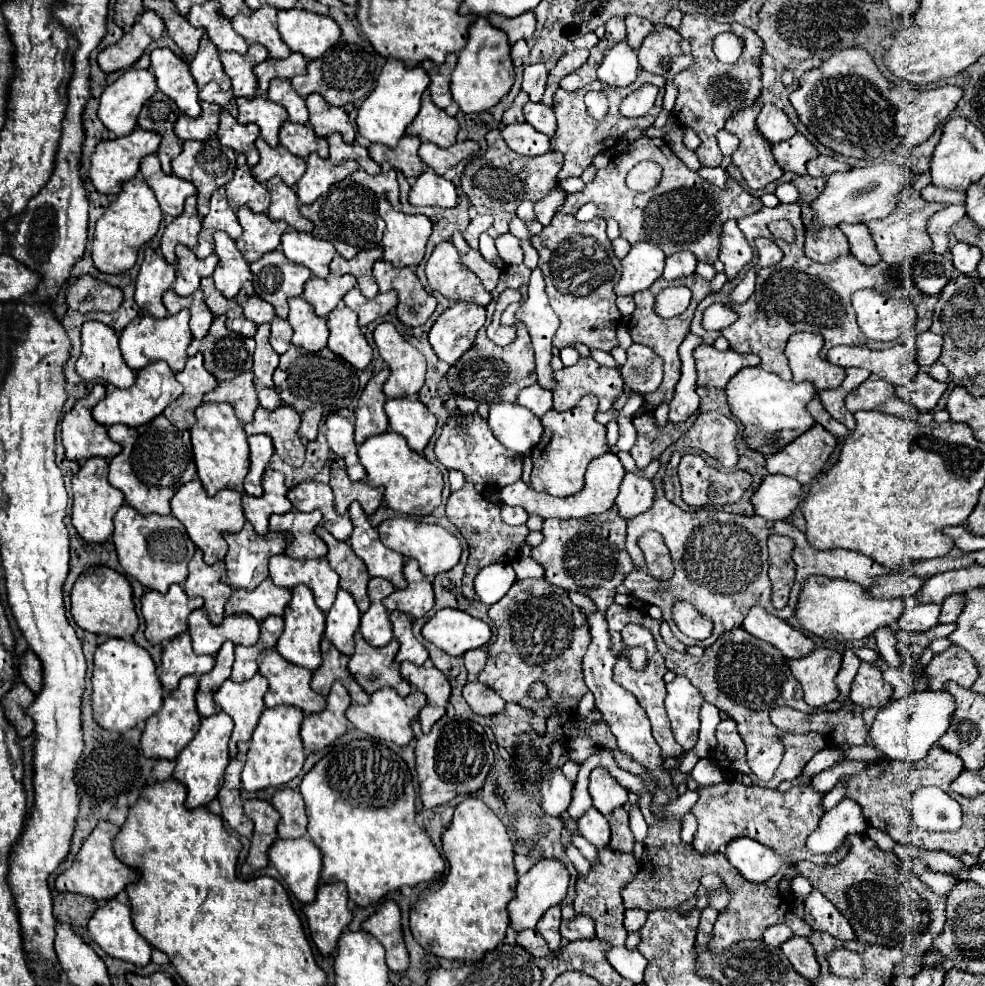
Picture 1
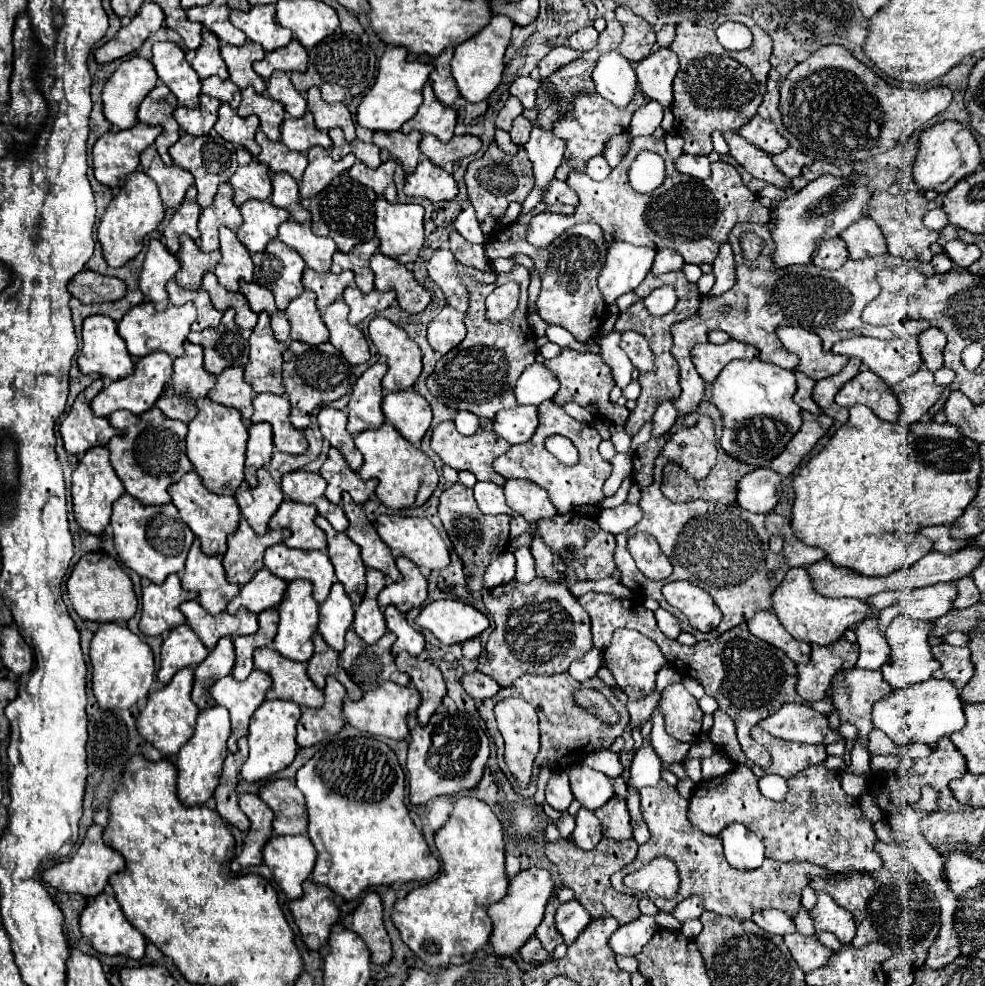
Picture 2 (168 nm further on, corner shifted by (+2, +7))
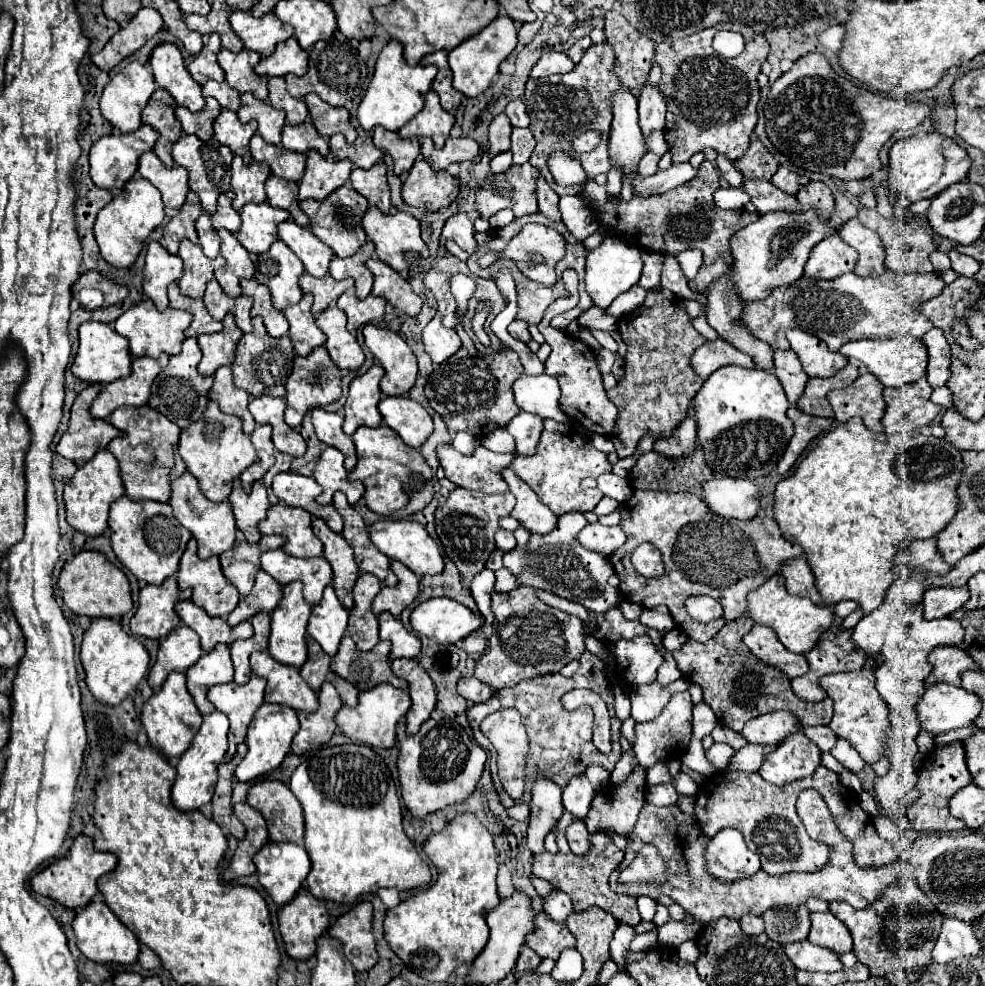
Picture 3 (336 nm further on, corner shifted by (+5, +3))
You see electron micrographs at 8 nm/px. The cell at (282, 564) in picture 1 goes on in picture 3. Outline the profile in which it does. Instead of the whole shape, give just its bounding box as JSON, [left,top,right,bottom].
[261,549,333,605]

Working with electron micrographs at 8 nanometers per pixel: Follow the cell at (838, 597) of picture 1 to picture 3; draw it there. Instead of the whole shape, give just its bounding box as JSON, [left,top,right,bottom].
[747,575,835,653]

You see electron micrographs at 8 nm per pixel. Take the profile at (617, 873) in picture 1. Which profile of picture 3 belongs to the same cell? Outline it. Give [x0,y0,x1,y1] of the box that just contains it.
[533,833,641,927]

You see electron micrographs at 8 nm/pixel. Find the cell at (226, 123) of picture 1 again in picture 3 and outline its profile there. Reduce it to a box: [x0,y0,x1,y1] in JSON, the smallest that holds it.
[213,109,257,161]

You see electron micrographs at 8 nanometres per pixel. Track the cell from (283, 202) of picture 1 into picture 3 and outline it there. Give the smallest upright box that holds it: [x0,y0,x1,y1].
[265,175,309,227]

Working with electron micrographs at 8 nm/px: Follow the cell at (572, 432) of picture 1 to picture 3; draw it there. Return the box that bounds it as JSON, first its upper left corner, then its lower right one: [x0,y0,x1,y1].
[509,419,613,517]

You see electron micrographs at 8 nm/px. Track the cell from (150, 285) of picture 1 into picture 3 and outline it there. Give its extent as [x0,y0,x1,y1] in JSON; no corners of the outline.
[143,241,183,309]

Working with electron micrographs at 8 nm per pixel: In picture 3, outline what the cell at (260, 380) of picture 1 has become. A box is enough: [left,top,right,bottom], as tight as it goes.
[233,317,293,397]

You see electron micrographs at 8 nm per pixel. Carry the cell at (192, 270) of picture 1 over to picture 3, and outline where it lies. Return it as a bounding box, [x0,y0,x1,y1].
[179,239,223,299]

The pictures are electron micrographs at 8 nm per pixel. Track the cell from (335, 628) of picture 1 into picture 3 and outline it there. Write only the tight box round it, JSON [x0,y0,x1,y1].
[307,585,349,655]

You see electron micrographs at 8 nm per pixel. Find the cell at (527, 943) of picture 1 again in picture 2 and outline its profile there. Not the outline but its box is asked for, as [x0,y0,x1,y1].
[520,937,548,963]

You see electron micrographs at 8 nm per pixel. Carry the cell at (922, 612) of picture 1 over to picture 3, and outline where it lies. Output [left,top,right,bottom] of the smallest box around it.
[921,587,967,621]

